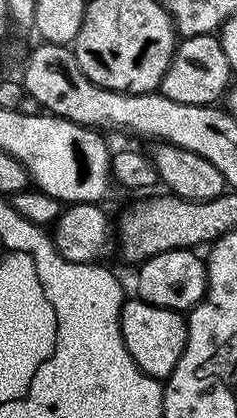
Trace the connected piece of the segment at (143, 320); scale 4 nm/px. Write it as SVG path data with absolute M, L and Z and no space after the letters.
M132 297L120 310L120 332L124 348L130 357L151 379L167 380L168 374L176 368L184 355L188 343L188 324L185 316L178 311L171 311L158 305L150 305L142 298Z

